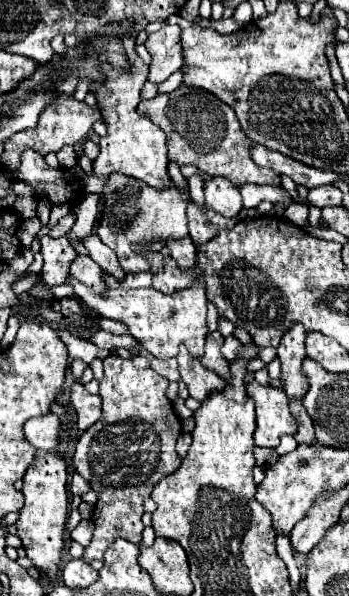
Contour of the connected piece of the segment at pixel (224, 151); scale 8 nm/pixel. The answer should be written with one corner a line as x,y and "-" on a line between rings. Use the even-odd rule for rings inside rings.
179,86
169,94
157,94
151,100
139,102
139,114
147,114
153,124
157,124
167,136
169,160
183,166
195,164
211,176
225,176
233,184
269,184
279,186
279,176
273,170
261,168
251,162
253,142
243,134
235,112
215,98
207,90
195,90
193,86

